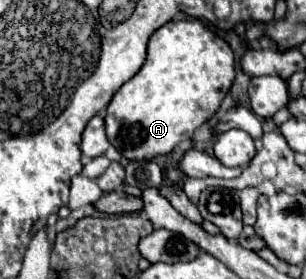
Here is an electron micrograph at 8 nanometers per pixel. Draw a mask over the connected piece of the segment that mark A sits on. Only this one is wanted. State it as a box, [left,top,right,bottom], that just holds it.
[106,19,234,159]

